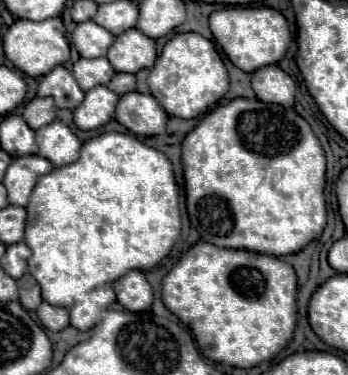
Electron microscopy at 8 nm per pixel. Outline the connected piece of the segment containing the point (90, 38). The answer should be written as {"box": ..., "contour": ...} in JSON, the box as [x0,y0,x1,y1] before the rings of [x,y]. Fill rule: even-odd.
{"box":[72,21,114,57],"contour":[[[94,21],[78,23],[72,33],[72,43],[82,57],[102,57],[108,53],[114,35],[108,33],[104,27],[96,25]]]}

